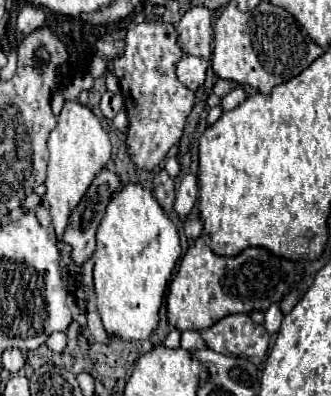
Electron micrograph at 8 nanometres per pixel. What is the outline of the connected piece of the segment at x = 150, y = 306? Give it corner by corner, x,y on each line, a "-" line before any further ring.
123,181
121,191
117,191
105,211
105,217
97,229
97,249
93,253
93,279
95,279
95,297
97,309
103,319
105,331
109,335
117,335
125,341
147,339
159,321
159,309
165,297
167,283
173,275
175,263
181,257
179,233
175,223
167,217
163,207
155,201
151,191
143,189
137,183

